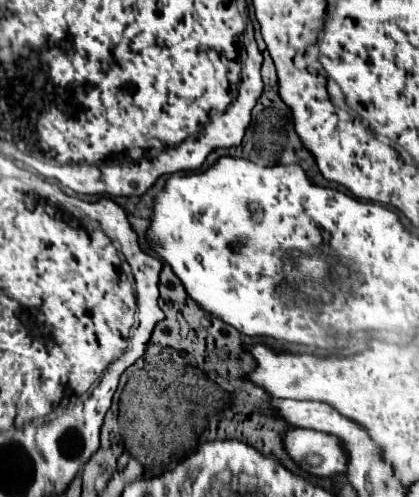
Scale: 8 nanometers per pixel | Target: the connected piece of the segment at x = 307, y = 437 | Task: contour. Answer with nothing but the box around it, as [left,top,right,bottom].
[282,429,346,477]

